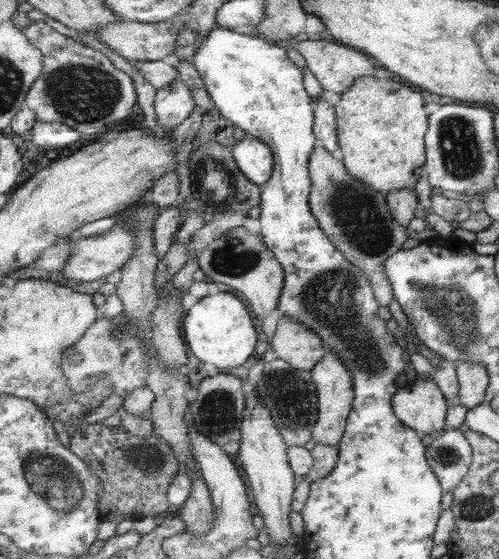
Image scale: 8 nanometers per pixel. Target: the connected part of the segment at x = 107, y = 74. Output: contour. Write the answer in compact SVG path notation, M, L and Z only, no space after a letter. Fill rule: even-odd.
M37 22L22 29L45 56L41 77L28 92L26 106L37 113L38 120L71 126L83 134L102 135L122 126L135 110L138 100L134 77L120 69L107 54L53 29L47 22Z

